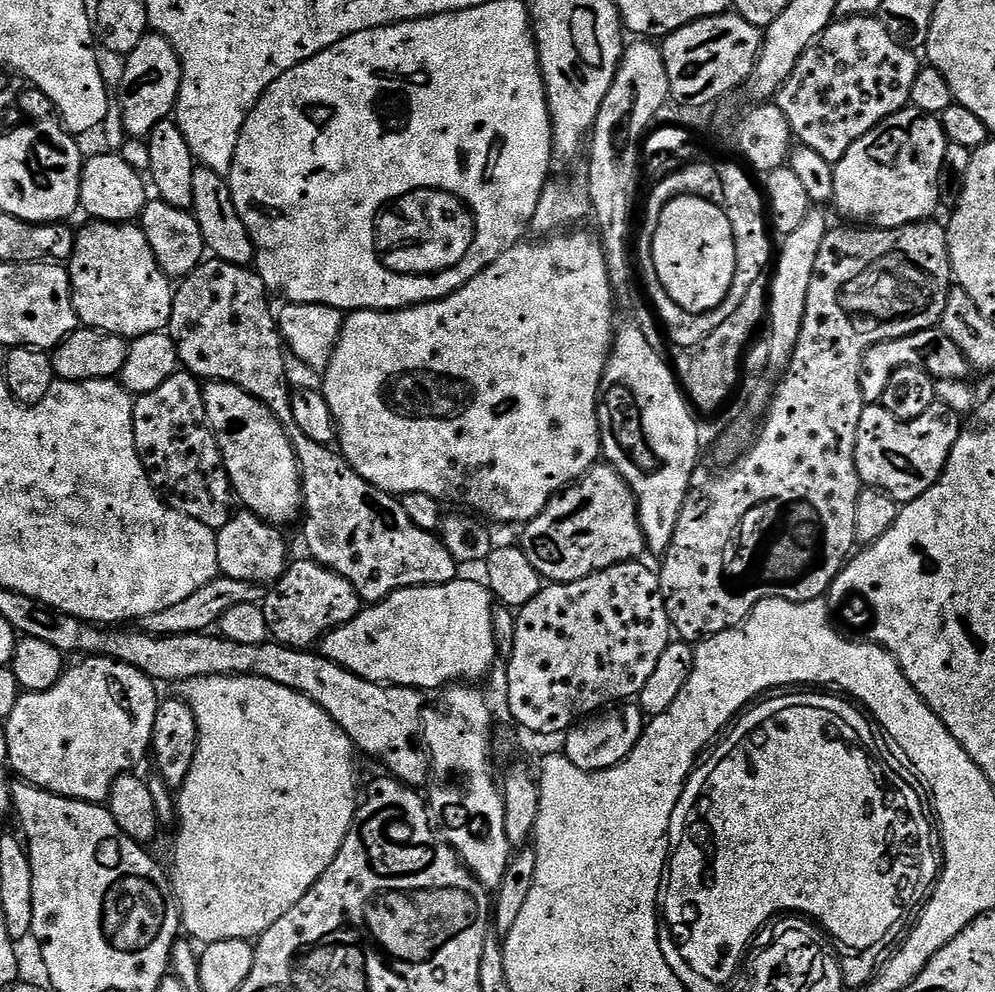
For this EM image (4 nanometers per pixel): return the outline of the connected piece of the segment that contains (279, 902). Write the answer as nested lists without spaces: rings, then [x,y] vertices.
[[[199,676],[193,680],[183,681],[182,688],[184,688],[183,699],[192,705],[192,713],[200,731],[200,740],[196,744],[196,757],[190,766],[190,774],[183,786],[178,790],[178,827],[175,829],[175,831],[177,830],[176,845],[172,848],[172,868],[170,864],[170,879],[172,888],[176,891],[176,902],[180,906],[182,928],[193,941],[199,942],[201,940],[201,945],[204,946],[214,942],[222,942],[223,940],[247,940],[252,942],[261,936],[263,932],[270,930],[270,926],[274,926],[274,922],[278,922],[278,918],[282,918],[282,914],[286,914],[286,910],[293,908],[311,890],[314,882],[318,882],[318,878],[322,878],[322,874],[330,866],[330,862],[334,862],[334,858],[350,830],[358,807],[358,796],[356,800],[356,760],[352,757],[354,745],[348,735],[330,718],[330,714],[317,706],[309,696],[303,696],[301,692],[290,690],[286,686],[278,686],[278,682],[270,682],[266,678],[258,678],[257,676]]]

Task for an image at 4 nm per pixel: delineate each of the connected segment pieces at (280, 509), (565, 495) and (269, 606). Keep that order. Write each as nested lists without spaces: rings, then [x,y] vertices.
[[[208,382],[203,385],[208,424],[220,447],[232,491],[245,509],[273,526],[299,521],[304,506],[300,463],[292,449],[285,425],[258,398],[236,384]]]
[[[607,462],[597,463],[591,472],[580,477],[575,484],[568,485],[563,492],[552,497],[552,501],[527,524],[518,540],[526,558],[540,572],[545,581],[554,584],[578,582],[595,572],[606,570],[615,564],[627,564],[641,559],[645,555],[644,535],[636,509],[636,499],[628,485],[616,469]]]
[[[311,558],[303,559],[293,559],[282,574],[282,578],[265,591],[262,607],[266,614],[268,635],[275,643],[285,644],[288,648],[308,650],[319,645],[320,641],[335,628],[341,628],[343,624],[354,619],[360,613],[362,601],[358,590],[354,590],[354,586],[350,586],[350,582],[342,578],[342,574],[324,567],[323,564],[317,564]]]

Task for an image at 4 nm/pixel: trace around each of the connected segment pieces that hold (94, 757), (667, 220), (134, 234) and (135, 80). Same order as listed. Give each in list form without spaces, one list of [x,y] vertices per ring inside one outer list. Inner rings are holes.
[[[94,656],[81,659],[81,664],[76,664],[67,669],[60,681],[50,690],[41,692],[24,692],[17,700],[14,710],[6,718],[3,725],[8,739],[8,762],[11,771],[21,780],[43,788],[45,792],[53,792],[59,796],[69,796],[72,800],[85,800],[91,804],[99,804],[107,801],[110,790],[114,782],[125,774],[131,773],[135,764],[140,764],[149,755],[152,746],[152,731],[154,730],[154,718],[158,707],[158,695],[156,696],[157,685],[149,680],[144,673],[137,670],[134,666],[123,664],[121,660],[114,660],[107,656]]]
[[[693,196],[674,198],[657,218],[650,243],[650,262],[654,270],[658,270],[658,282],[662,282],[666,294],[670,294],[670,298],[682,306],[684,314],[715,313],[727,298],[730,282],[734,282],[734,274],[738,270],[734,258],[734,230],[730,230],[730,218],[726,218],[723,207]]]
[[[88,222],[84,229],[76,232],[72,259],[67,261],[66,267],[68,276],[72,279],[72,301],[76,319],[83,327],[97,328],[125,338],[145,336],[167,329],[172,313],[174,288],[173,285],[168,285],[171,284],[170,278],[158,266],[144,229],[135,223]]]
[[[149,34],[142,38],[142,42],[138,42],[138,46],[134,46],[134,50],[126,57],[123,64],[124,73],[120,76],[120,120],[124,123],[129,137],[147,138],[151,136],[154,126],[158,126],[173,115],[182,82],[180,59],[174,46],[170,46],[165,36]]]

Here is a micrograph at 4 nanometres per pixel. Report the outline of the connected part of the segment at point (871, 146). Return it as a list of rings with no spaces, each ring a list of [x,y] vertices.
[[[911,106],[894,113],[878,126],[874,126],[874,130],[858,138],[858,142],[854,142],[850,150],[846,150],[844,157],[835,161],[832,199],[834,208],[848,219],[845,221],[873,228],[901,228],[929,219],[933,215],[932,211],[941,207],[940,171],[948,143],[939,116],[919,112]]]

